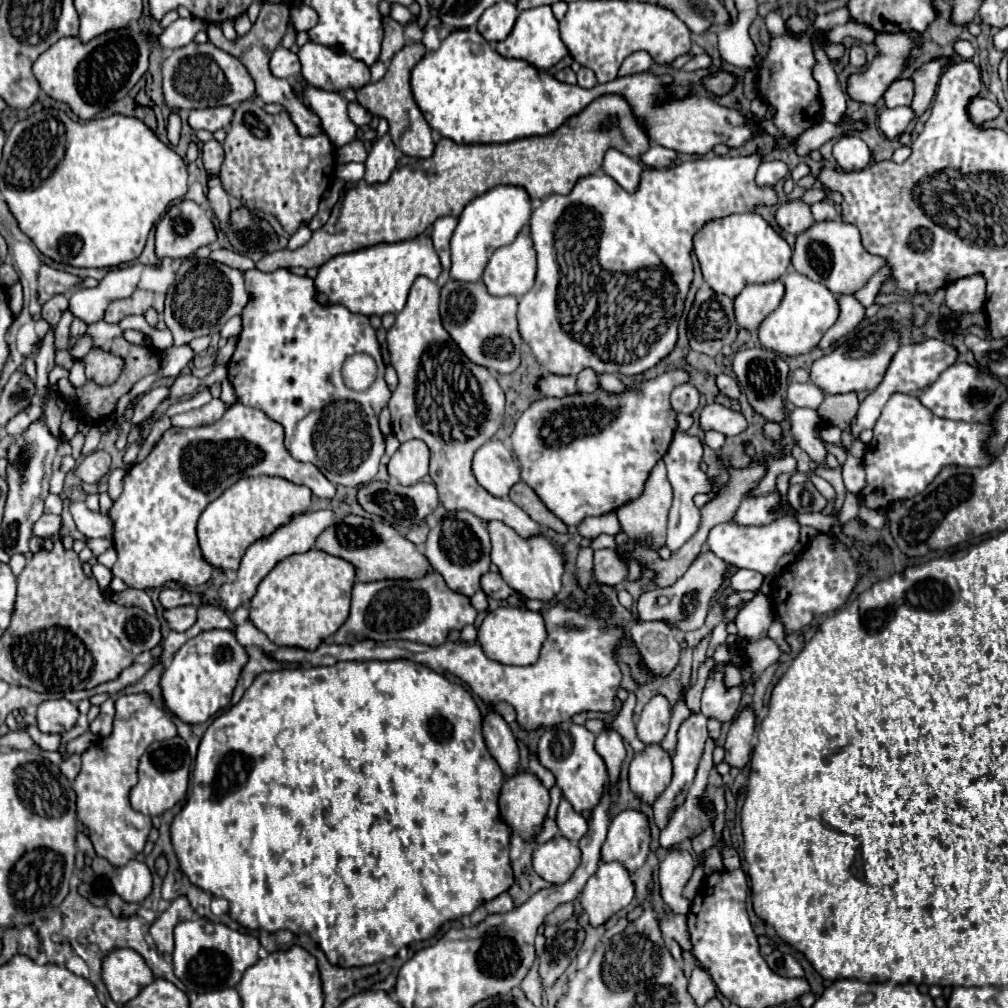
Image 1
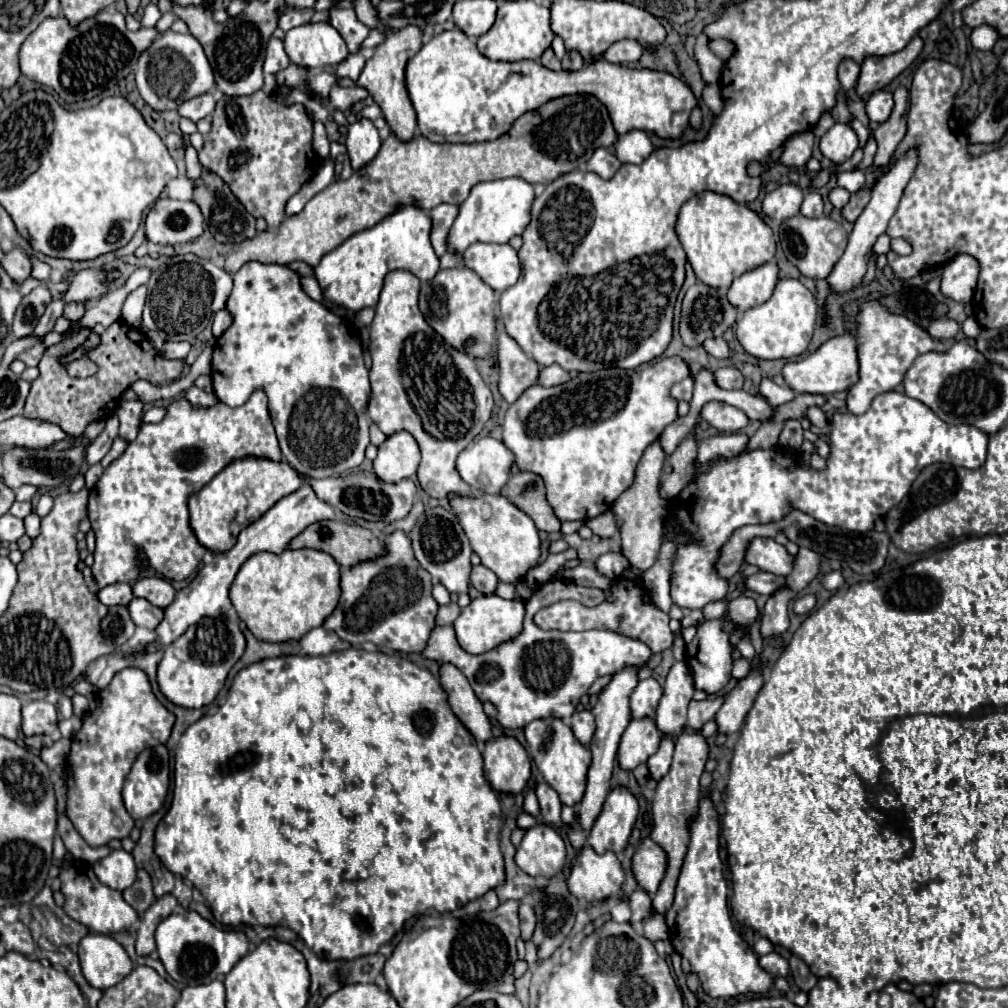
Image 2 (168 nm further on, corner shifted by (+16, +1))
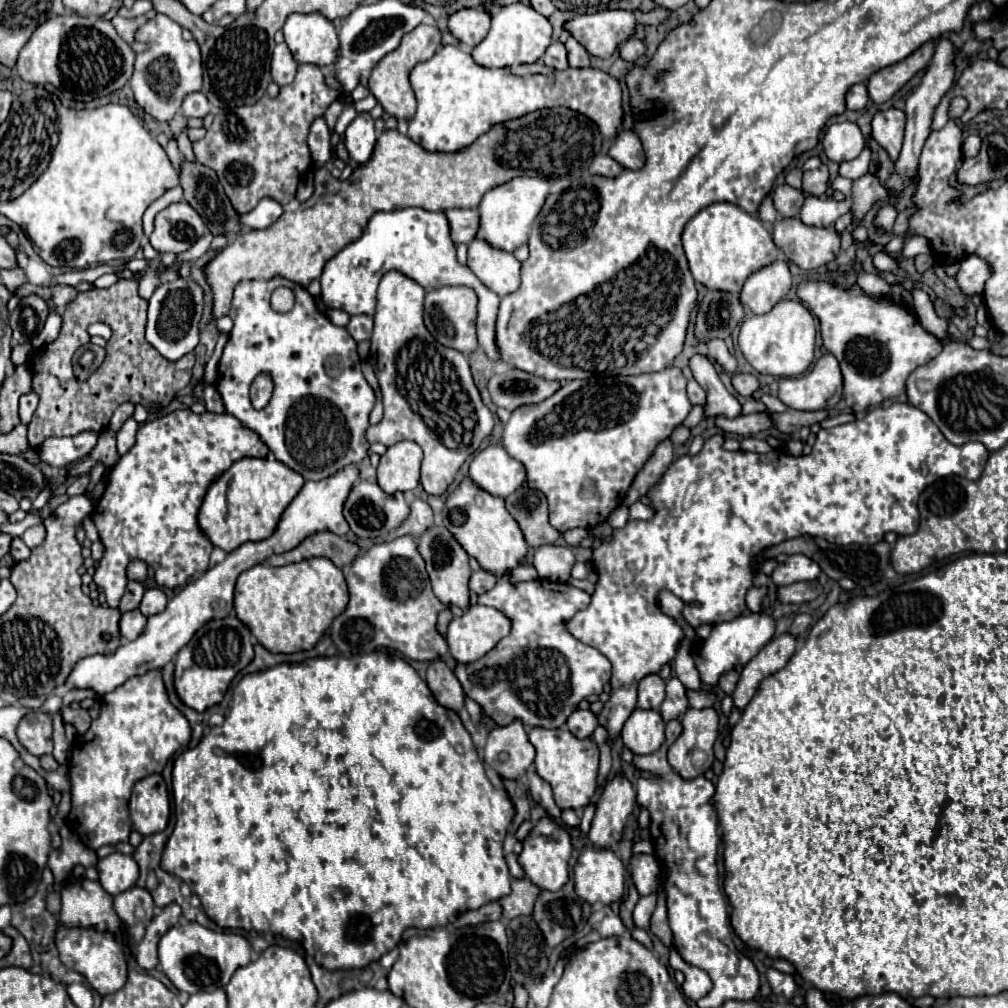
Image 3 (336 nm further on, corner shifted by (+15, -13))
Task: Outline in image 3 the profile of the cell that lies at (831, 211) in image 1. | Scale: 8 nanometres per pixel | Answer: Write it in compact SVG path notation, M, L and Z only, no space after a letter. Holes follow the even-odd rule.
M809 196L801 208L801 222L807 226L819 226L819 228L829 228L835 224L839 216L851 210L851 198L845 198L841 202L833 198L817 198Z

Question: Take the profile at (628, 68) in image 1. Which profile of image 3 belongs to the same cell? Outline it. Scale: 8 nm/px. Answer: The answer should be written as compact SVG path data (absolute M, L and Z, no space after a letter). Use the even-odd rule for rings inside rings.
M629 38L629 40L621 46L621 50L619 50L619 56L621 56L625 62L631 62L631 64L635 64L637 58L641 58L643 54L645 54L645 46L643 46L643 42L637 40L637 38Z

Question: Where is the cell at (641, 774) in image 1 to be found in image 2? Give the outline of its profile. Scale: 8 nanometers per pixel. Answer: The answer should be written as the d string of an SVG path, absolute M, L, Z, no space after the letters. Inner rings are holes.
M632 718L626 726L620 748L618 762L624 770L634 770L638 764L646 762L660 744L660 730L652 718Z

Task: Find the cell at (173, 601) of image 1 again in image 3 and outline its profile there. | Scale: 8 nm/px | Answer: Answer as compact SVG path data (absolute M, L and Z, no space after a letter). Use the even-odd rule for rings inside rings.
M147 588L145 594L143 594L143 600L141 600L141 606L139 610L145 614L145 616L155 616L159 612L163 612L167 606L167 596L161 588Z

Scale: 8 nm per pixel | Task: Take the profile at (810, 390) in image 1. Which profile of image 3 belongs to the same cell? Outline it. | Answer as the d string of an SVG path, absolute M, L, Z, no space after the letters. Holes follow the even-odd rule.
M763 394L763 396L761 396L761 402L763 402L771 412L785 412L785 410L787 410L787 406L785 406L777 396Z

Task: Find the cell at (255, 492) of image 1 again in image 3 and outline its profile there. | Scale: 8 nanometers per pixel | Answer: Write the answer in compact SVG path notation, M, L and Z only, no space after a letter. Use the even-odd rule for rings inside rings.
M243 458L225 470L207 490L199 510L199 528L213 546L233 552L243 542L265 540L273 534L283 510L299 494L303 486L301 474L271 458Z

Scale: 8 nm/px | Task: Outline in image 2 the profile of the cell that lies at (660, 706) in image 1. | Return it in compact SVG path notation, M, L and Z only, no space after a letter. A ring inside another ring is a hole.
M654 678L640 680L630 696L632 718L644 718L644 716L652 718L656 714L660 698L662 698L662 686Z

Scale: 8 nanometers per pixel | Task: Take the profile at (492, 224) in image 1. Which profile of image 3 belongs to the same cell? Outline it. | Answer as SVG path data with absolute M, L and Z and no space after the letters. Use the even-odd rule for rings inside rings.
M527 176L513 178L511 182L489 190L477 208L479 210L477 238L487 242L491 248L515 252L519 246L527 244L529 230L547 198L547 192L549 192L549 182L541 178L527 178Z

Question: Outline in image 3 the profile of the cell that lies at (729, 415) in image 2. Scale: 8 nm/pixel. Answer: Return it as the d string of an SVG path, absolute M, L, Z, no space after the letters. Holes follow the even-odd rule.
M749 414L749 416L737 416L737 418L725 418L717 416L715 420L717 428L725 434L735 434L735 436L755 436L761 430L769 430L773 424L769 422L767 414Z

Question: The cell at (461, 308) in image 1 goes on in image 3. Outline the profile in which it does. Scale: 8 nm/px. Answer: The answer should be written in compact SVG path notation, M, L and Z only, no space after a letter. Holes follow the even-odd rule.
M443 286L437 290L429 290L425 296L425 326L433 334L433 338L453 350L459 350L461 354L469 356L477 350L477 334L475 334L475 322L477 322L477 294L473 288L467 286Z

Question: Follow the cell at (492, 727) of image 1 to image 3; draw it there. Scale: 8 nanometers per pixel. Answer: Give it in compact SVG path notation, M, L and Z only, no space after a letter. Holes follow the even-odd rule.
M433 660L427 668L427 686L431 688L437 702L453 712L465 708L465 692L455 674L447 668L443 660Z

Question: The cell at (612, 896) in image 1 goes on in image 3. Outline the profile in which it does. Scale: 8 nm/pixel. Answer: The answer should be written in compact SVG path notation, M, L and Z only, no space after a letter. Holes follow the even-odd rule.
M585 848L575 864L575 892L589 904L613 904L625 894L625 868L609 848Z

